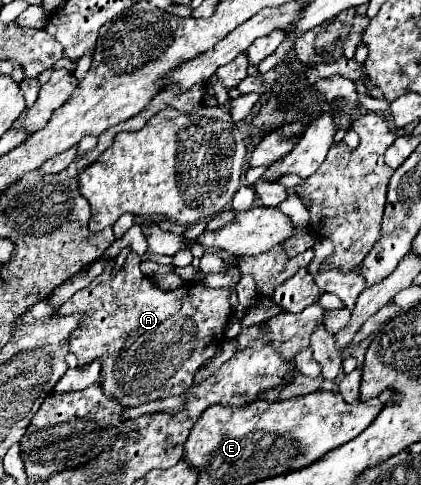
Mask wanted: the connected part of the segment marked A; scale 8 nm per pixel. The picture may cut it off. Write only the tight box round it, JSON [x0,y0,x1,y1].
[57,251,231,409]

